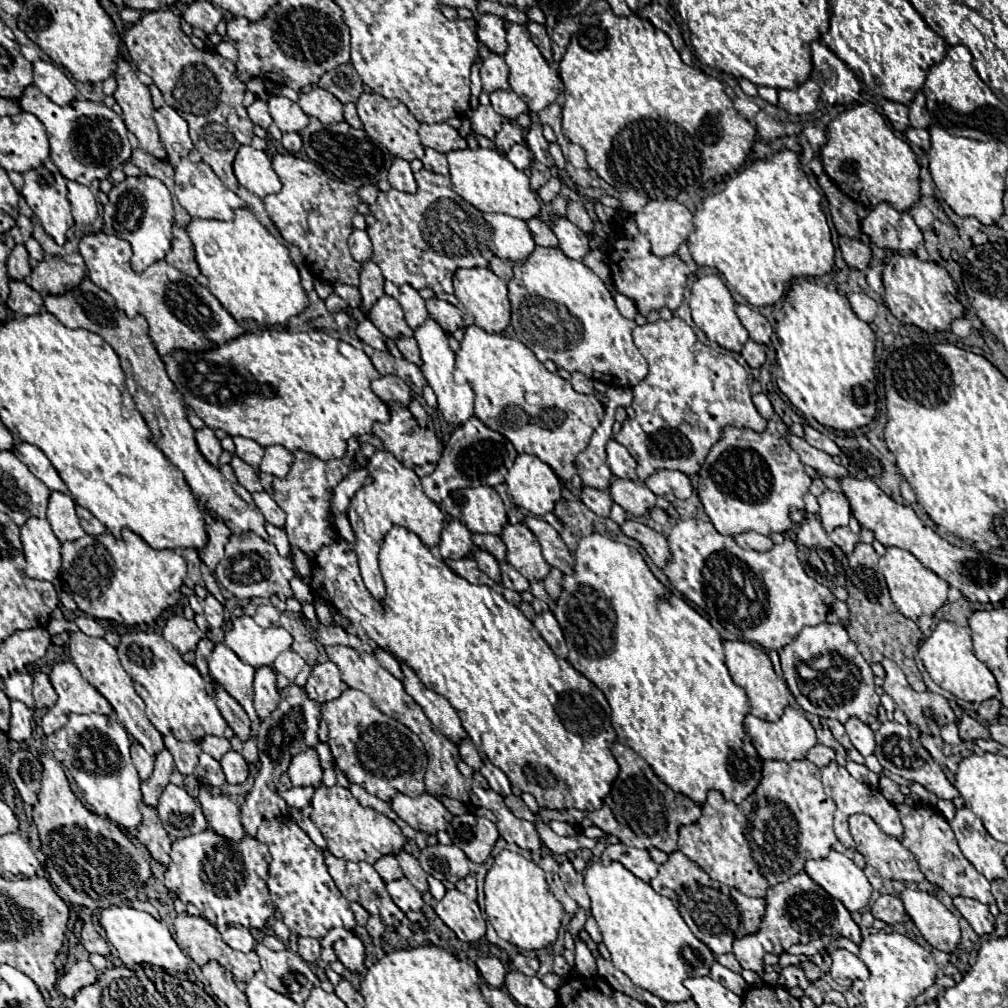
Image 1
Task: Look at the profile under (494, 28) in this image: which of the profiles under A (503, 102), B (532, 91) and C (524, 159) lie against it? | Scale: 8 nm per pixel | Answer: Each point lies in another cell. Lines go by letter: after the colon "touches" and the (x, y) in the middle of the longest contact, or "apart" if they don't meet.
A: apart
B: touches (506, 39)
C: apart

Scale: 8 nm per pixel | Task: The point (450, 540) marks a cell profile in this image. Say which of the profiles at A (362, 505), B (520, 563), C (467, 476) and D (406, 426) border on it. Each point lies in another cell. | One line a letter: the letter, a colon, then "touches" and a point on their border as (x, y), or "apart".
A: touches (440, 535)
B: apart
C: apart
D: apart

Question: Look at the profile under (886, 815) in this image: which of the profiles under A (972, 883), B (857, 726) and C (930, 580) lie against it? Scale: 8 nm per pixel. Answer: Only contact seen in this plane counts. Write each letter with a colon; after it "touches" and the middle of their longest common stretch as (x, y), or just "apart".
A: touches (899, 820)
B: apart
C: apart

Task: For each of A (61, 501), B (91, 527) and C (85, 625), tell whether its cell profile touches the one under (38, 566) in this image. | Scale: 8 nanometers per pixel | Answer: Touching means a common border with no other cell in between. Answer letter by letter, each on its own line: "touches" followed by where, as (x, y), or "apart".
A: touches (52, 530)
B: apart
C: apart

